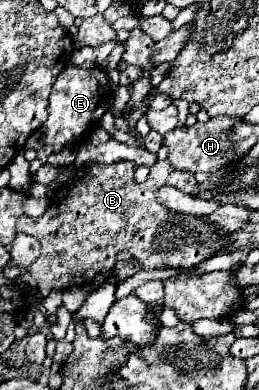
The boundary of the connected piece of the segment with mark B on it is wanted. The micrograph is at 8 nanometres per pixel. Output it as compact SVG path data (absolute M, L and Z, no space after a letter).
M165 159L165 161L157 161L151 167L149 179L145 183L137 183L133 179L135 169L137 169L137 163L133 163L133 161L117 161L111 165L93 163L93 165L81 167L65 183L61 183L57 187L57 191L51 197L49 209L41 217L33 219L33 217L23 215L17 221L17 231L35 237L41 243L41 257L35 261L35 265L29 267L29 273L39 283L41 297L47 297L49 291L63 291L73 285L81 285L81 281L91 281L97 273L111 269L115 265L117 253L121 253L121 251L131 253L147 271L151 271L151 269L157 269L159 265L169 265L169 267L197 265L197 263L213 257L215 251L225 245L225 239L229 233L203 223L195 215L173 213L173 211L165 209L155 197L155 191L163 185L171 185L185 193L193 193L197 189L197 181L195 181L193 173L177 171Z

